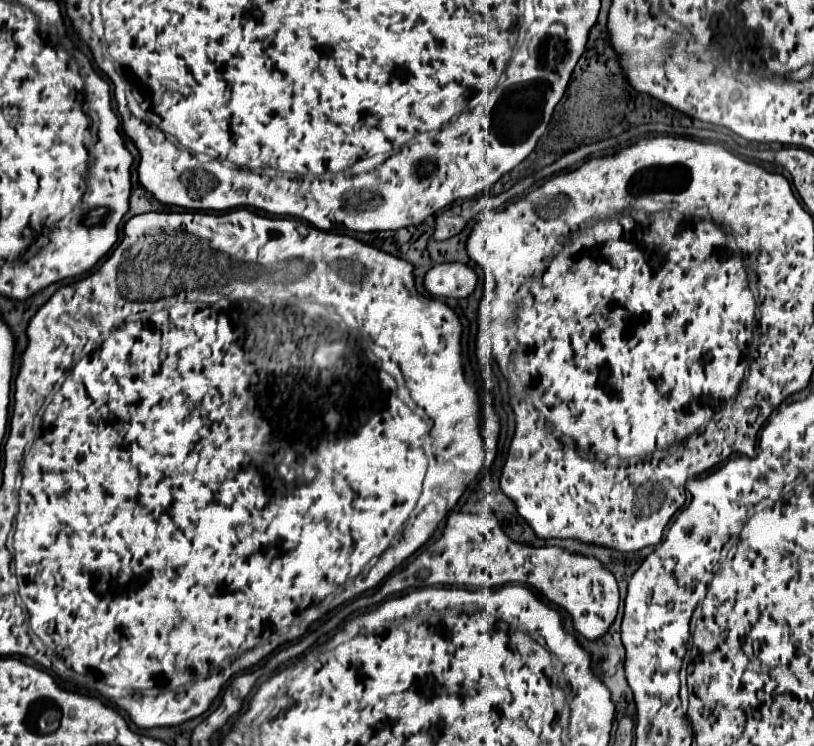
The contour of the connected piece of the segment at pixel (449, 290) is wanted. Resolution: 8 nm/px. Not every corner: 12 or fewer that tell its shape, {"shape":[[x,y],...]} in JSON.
{"shape":[[441,263],[425,275],[435,297],[469,297],[477,273],[463,263]]}

